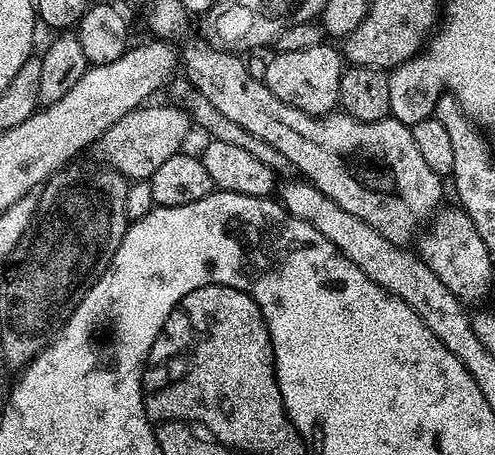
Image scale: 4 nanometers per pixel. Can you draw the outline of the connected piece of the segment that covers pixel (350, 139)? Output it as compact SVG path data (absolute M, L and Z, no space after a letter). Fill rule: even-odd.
M190 43L186 48L181 48L180 67L181 70L186 70L183 71L185 78L189 79L197 91L204 93L204 97L208 97L212 106L220 109L224 117L240 125L240 129L252 133L252 137L260 137L260 141L268 141L272 149L280 149L280 153L284 153L284 157L288 157L288 161L296 165L299 176L305 182L320 189L324 197L336 201L336 205L352 213L352 217L360 217L360 221L372 225L372 229L388 237L388 241L398 247L409 248L419 238L420 229L425 228L443 206L444 179L443 176L432 173L432 168L424 161L420 149L416 149L416 141L412 141L412 133L407 124L393 117L365 123L356 121L345 113L319 116L304 113L288 105L288 101L280 101L280 97L276 97L276 93L272 93L272 89L268 89L263 80L252 77L241 54L223 51L207 43Z

